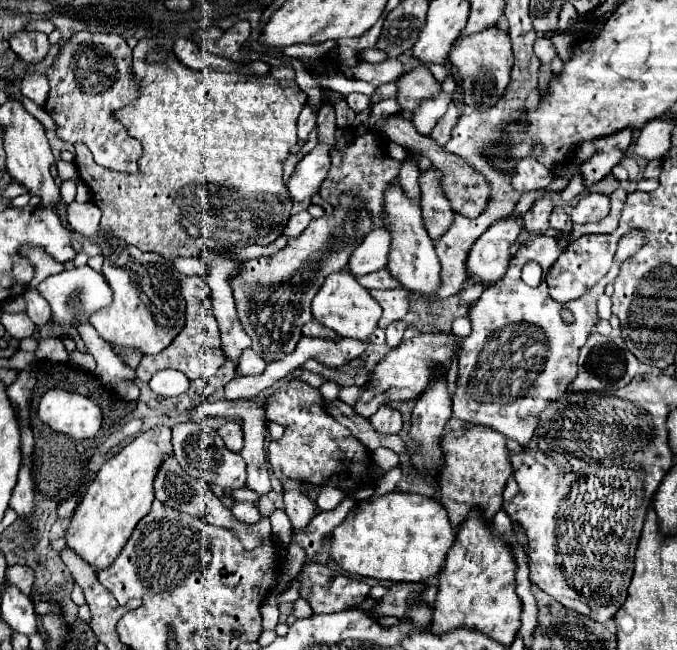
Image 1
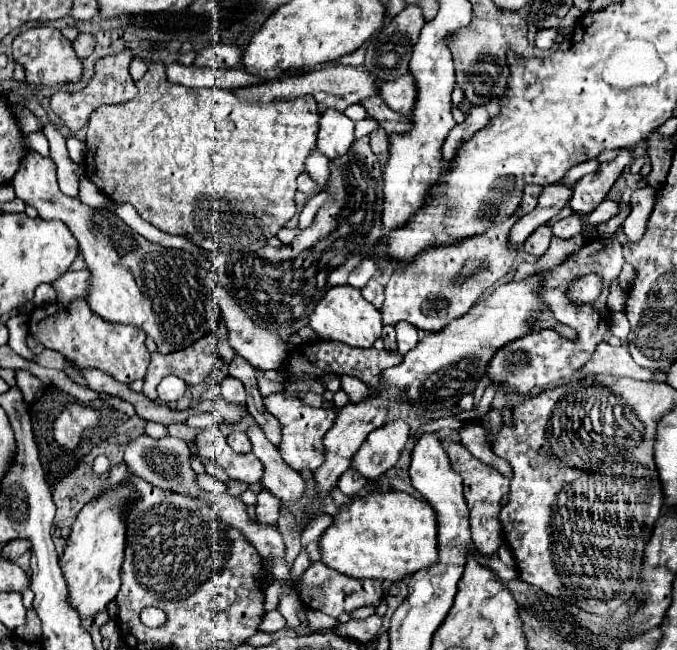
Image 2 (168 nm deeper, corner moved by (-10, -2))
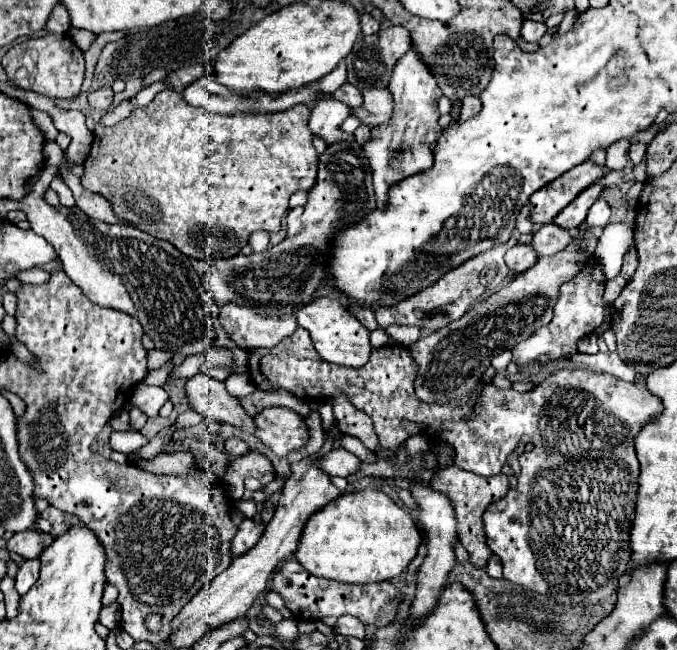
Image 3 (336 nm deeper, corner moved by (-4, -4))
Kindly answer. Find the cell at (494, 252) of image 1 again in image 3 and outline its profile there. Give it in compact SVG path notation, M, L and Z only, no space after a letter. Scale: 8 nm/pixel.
M585 160L585 164L579 164L553 180L553 184L547 184L545 188L537 190L531 196L531 220L533 224L547 224L551 222L569 202L577 198L579 192L585 188L597 184L605 176L603 166L595 164L593 160Z

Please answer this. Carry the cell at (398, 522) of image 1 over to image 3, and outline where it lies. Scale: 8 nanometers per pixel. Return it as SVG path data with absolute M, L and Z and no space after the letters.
M365 488L343 494L309 516L293 556L313 576L347 584L369 584L399 576L415 558L419 544L421 532L413 518L387 494Z

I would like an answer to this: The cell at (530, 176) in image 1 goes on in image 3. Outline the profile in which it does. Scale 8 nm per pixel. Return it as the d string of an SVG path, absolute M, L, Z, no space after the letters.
M529 206L521 208L519 216L517 216L517 230L521 234L533 234L533 222L529 220Z

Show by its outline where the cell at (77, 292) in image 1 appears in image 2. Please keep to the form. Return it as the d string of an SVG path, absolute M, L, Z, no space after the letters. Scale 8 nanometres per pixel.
M43 284L43 286L37 286L33 302L35 302L37 306L55 304L55 302L57 302L57 290L55 290L51 284Z

